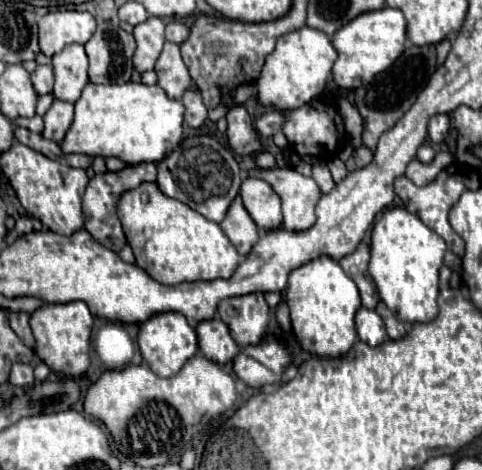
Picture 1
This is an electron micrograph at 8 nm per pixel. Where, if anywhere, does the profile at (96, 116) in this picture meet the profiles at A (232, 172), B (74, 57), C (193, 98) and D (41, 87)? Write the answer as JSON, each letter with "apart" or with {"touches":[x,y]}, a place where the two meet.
{"A":{"touches":[170,152]},"B":{"touches":[80,94]},"C":{"touches":[183,111]},"D":"apart"}

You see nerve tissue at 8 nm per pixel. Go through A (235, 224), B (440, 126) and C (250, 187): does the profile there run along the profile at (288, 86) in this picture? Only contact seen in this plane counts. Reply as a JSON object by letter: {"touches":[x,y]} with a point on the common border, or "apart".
{"A":"apart","B":"apart","C":"apart"}

